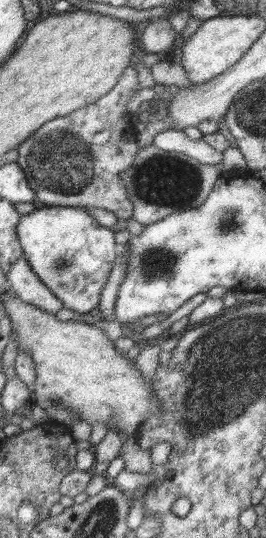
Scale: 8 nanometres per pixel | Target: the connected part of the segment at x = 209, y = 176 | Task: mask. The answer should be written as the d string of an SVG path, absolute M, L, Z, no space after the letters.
M149 145L137 150L132 167L121 172L120 180L124 181L128 202L132 204L132 220L146 226L159 222L170 214L202 205L223 171L245 169L245 166L246 161L236 147L229 146L223 150L220 163L209 165L181 152L164 152L154 145Z

